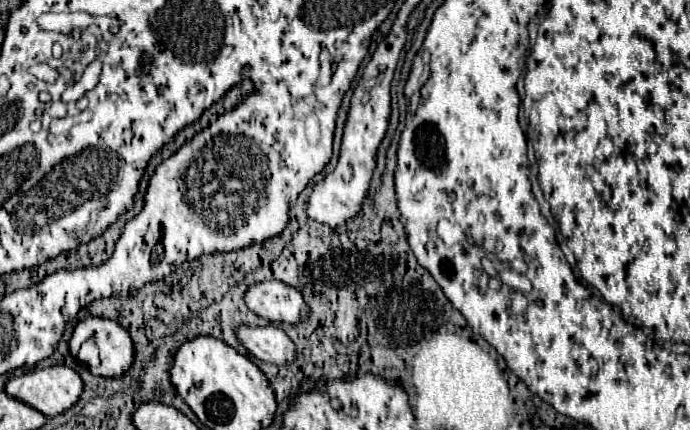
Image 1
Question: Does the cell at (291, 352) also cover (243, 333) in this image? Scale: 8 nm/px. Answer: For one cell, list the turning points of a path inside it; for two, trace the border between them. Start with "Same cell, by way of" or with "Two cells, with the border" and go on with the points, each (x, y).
Same cell, by way of (262, 335)

